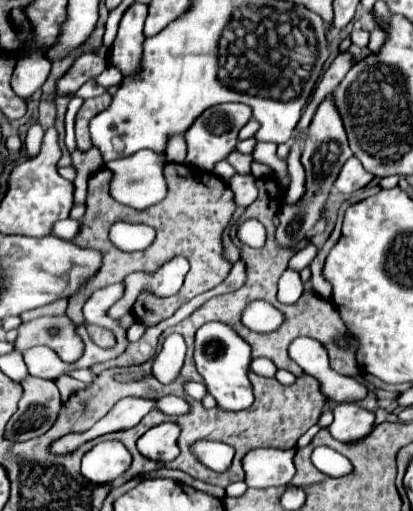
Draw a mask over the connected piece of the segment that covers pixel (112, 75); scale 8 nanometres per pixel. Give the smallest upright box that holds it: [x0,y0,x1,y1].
[97,66,123,89]

